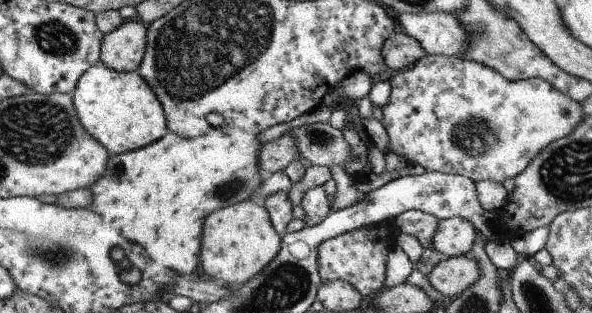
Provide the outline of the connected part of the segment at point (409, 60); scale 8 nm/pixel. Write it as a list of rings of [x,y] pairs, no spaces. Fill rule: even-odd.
[[[399,30],[383,44],[382,54],[389,70],[398,72],[412,66],[427,53],[414,37]]]

